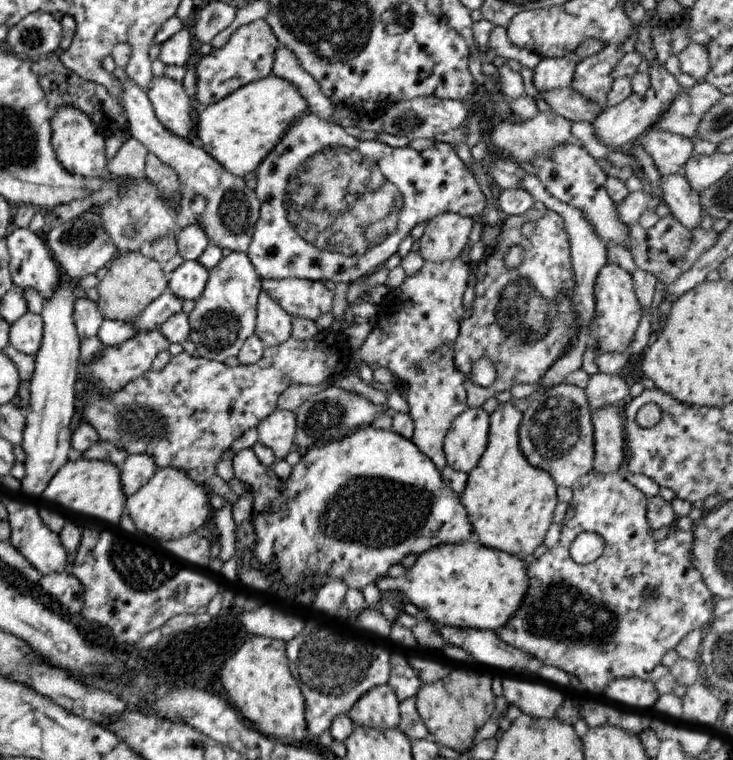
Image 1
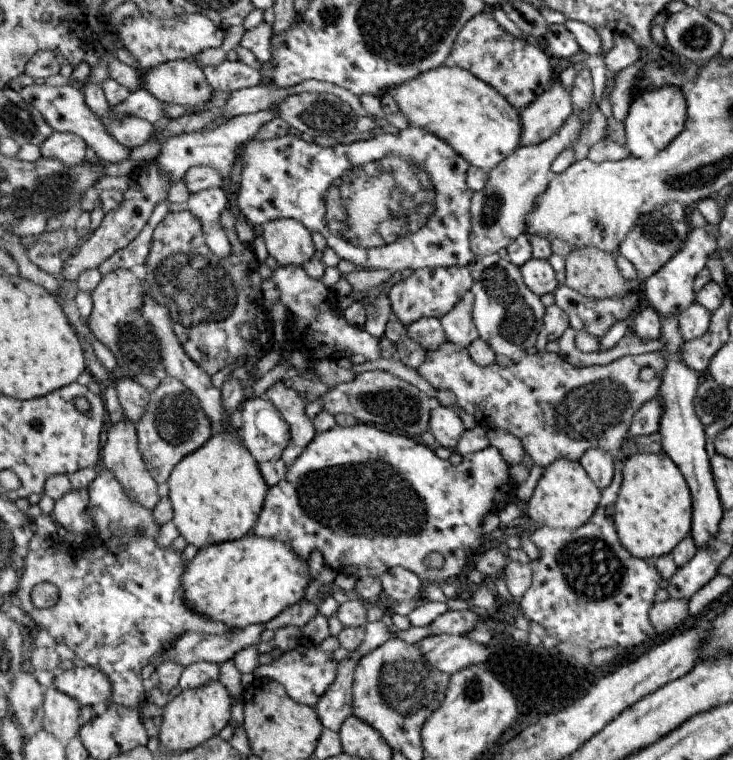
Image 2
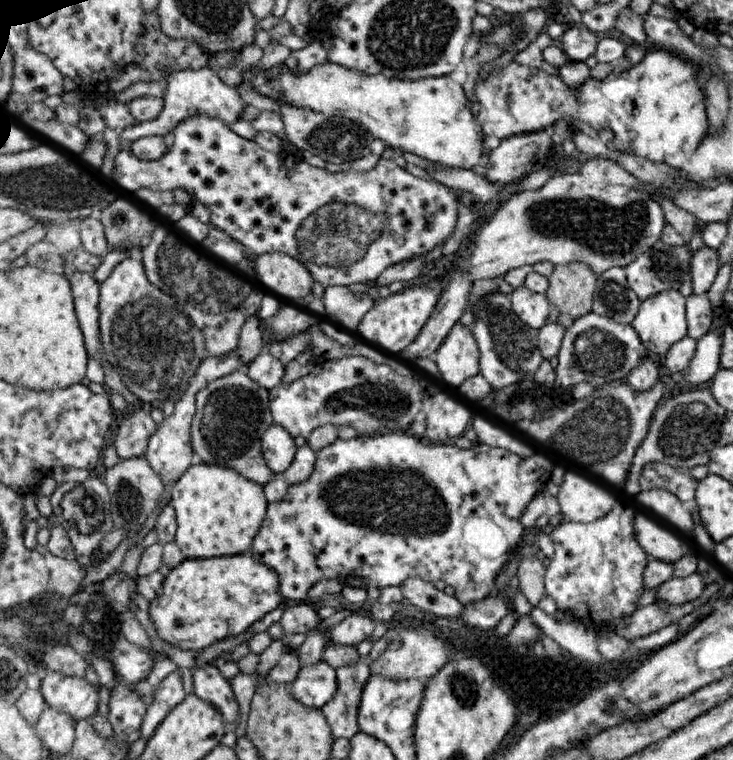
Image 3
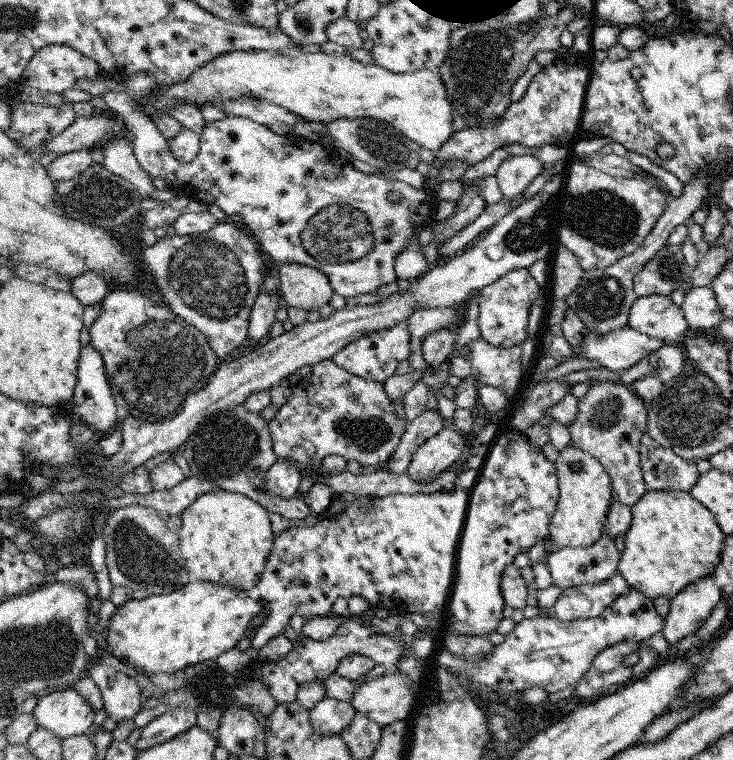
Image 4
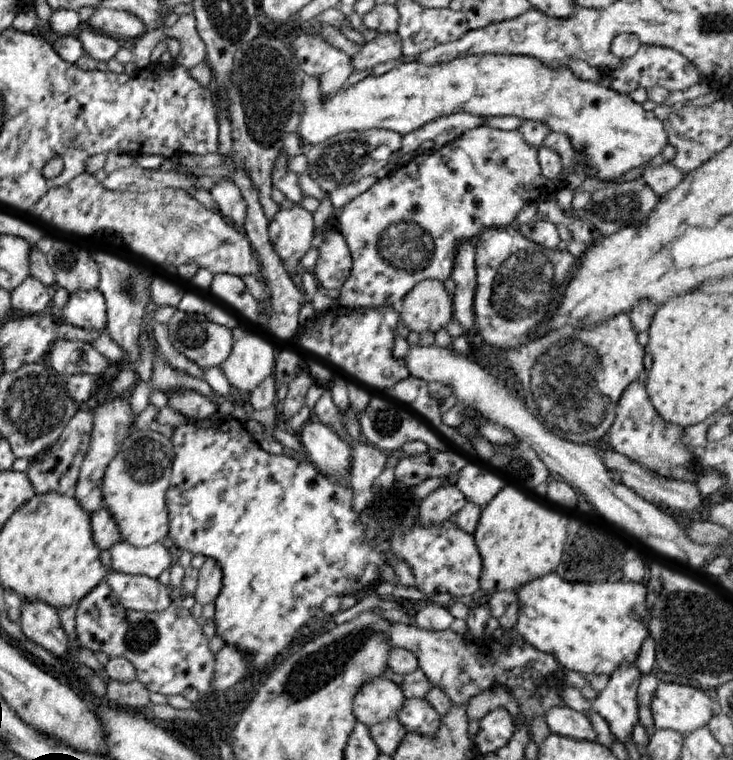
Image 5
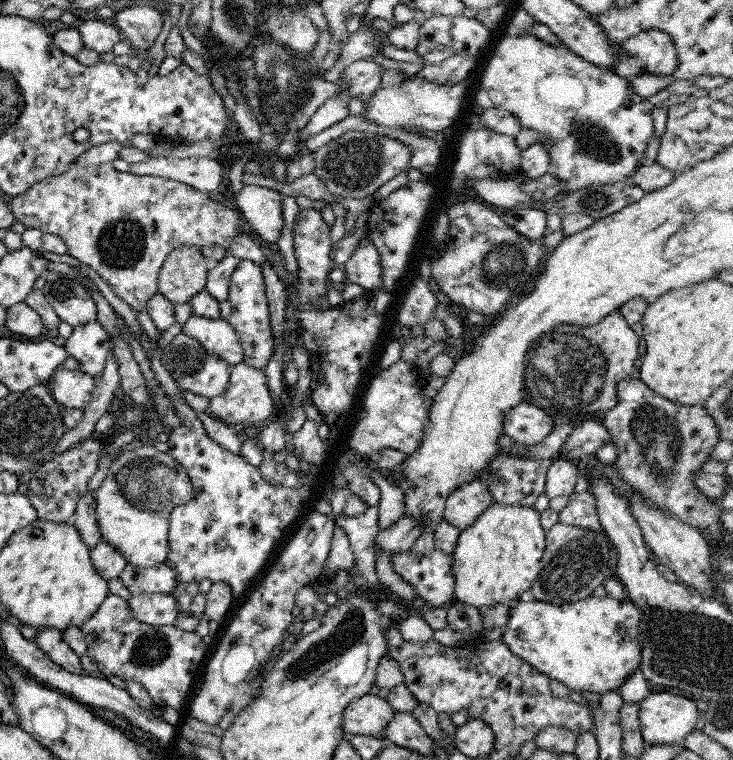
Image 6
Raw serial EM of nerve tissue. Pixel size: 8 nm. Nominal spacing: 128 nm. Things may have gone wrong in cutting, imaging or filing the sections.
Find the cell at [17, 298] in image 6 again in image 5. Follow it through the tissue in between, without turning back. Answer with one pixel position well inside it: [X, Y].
[12, 255]

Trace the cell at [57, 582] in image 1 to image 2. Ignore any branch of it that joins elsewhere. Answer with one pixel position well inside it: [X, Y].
[666, 616]

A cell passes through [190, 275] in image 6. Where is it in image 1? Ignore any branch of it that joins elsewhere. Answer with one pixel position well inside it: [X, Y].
[132, 280]

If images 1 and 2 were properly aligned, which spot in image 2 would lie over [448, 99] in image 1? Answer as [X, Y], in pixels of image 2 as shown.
[282, 93]

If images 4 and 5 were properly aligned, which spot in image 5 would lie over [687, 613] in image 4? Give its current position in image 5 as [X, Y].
[40, 610]

